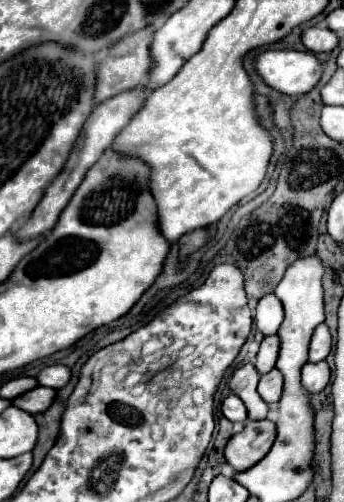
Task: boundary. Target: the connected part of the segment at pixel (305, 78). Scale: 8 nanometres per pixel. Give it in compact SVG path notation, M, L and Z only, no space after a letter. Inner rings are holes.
M267 50L255 58L255 68L271 88L289 96L311 92L323 76L323 62L315 54L297 50Z

